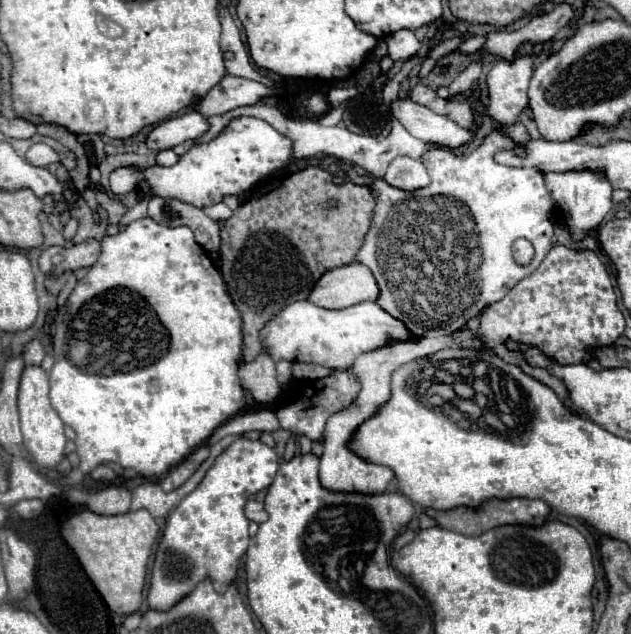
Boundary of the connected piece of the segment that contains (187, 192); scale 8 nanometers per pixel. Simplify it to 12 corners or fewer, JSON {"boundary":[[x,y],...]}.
{"boundary":[[258,118],[234,120],[178,164],[118,168],[110,192],[140,180],[198,208],[242,194],[292,158]]}

